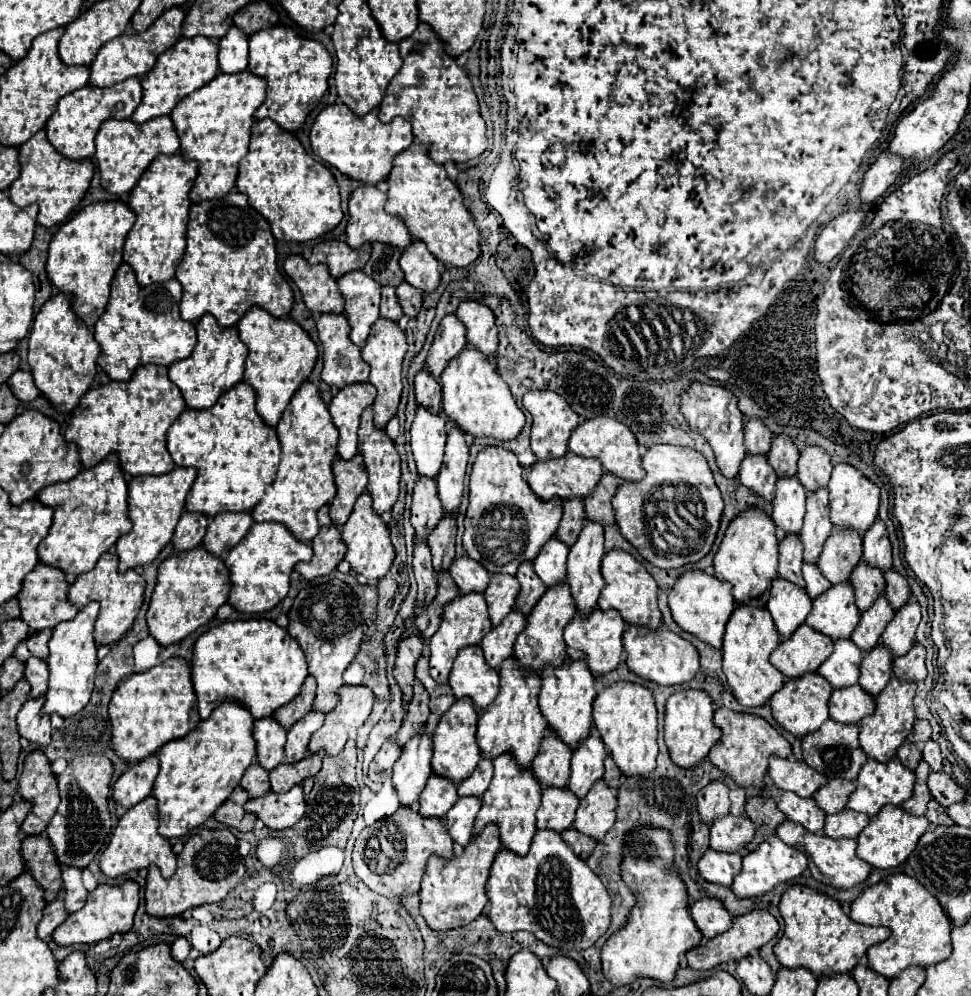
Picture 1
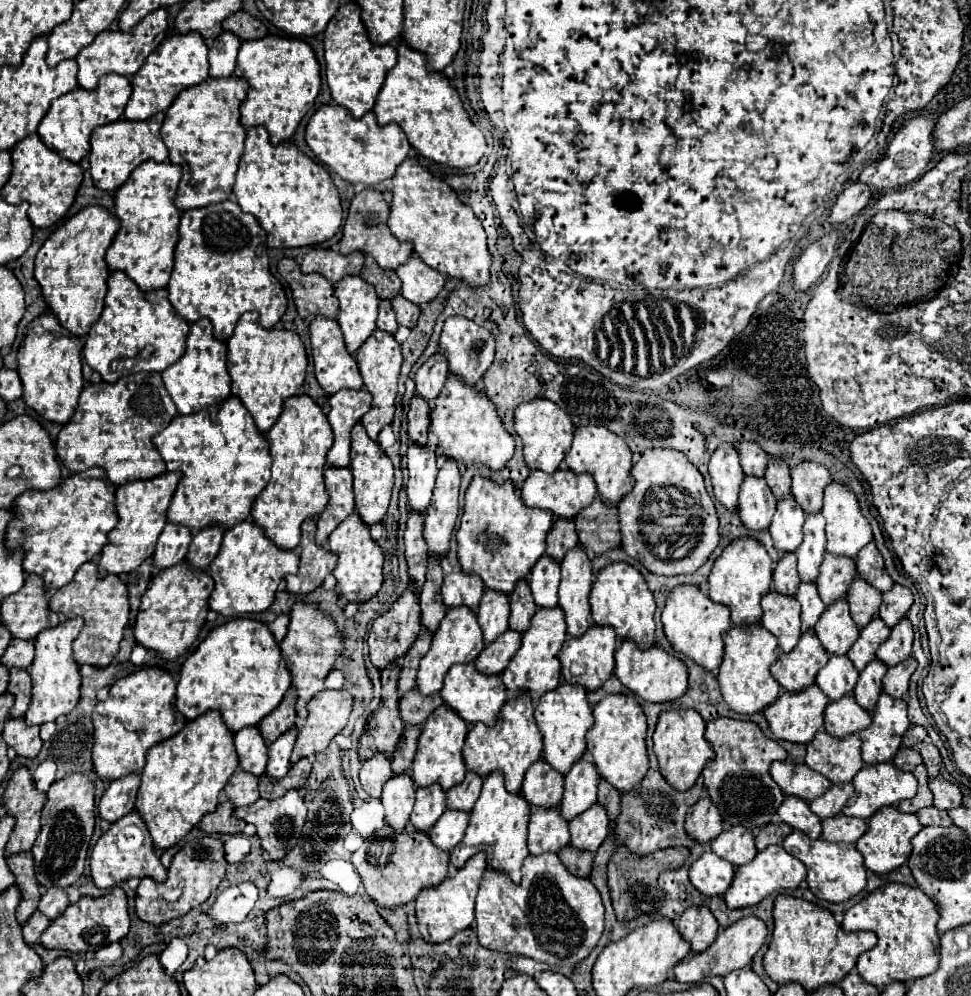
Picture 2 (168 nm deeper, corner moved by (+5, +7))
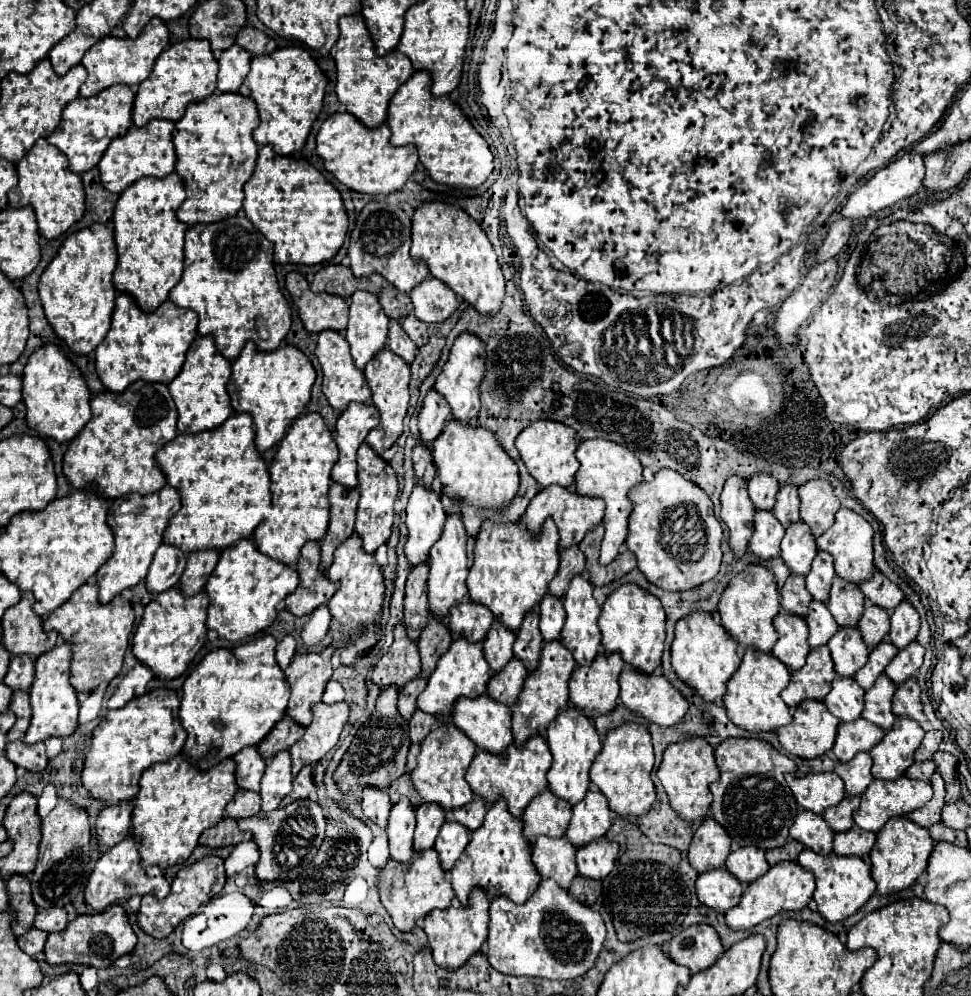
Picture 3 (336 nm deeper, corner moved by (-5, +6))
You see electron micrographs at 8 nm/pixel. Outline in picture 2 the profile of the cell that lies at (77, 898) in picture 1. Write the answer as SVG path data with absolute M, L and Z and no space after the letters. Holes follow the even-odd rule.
M52 885L52 887L46 889L44 897L40 899L38 909L40 909L46 917L56 919L60 913L64 913L64 909L66 909L68 905L70 905L70 901L68 901L66 887L56 887L56 885Z

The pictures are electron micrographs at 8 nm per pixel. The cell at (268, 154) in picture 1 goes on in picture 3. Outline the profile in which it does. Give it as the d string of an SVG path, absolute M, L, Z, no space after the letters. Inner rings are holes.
M264 146L244 194L244 214L274 244L274 264L314 266L328 262L342 248L348 216L340 192L308 162L280 156L272 146Z

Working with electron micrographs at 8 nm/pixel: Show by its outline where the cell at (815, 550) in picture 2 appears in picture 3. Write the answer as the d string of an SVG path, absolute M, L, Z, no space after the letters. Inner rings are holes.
M818 552L812 562L812 570L806 576L806 586L814 600L826 602L830 598L830 588L832 588L834 576L836 576L836 572L834 572L834 562L830 562L830 554Z

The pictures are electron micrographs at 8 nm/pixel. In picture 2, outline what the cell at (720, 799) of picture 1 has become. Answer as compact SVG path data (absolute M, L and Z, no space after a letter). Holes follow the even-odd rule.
M708 795L700 797L686 815L688 835L694 837L700 843L708 843L716 833L722 831L722 817L716 805L712 805L712 799Z

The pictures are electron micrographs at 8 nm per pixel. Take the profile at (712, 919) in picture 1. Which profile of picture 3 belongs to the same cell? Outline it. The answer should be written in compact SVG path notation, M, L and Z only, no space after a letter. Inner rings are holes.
M706 924L686 928L678 938L672 938L666 944L668 958L680 966L686 966L690 974L698 974L712 966L722 952L724 948L716 930Z

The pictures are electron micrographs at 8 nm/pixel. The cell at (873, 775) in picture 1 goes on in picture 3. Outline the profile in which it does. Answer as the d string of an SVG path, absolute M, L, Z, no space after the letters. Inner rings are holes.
M906 776L898 778L898 782L878 782L874 780L866 792L862 794L862 802L860 808L854 812L854 822L858 828L862 830L870 830L874 834L878 834L882 830L882 826L896 816L906 816L918 808L922 808L928 800L932 798L932 786L928 782L918 782L918 780L910 780Z

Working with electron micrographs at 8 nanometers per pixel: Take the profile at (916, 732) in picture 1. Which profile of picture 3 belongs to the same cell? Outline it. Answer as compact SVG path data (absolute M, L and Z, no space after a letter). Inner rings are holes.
M928 730L920 748L916 750L916 760L918 762L924 762L924 760L932 760L934 752L940 750L940 744L942 744L942 732L940 730Z

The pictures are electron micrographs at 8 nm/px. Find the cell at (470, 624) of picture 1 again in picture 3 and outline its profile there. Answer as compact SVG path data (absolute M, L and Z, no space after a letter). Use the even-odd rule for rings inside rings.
M464 638L452 642L450 650L438 660L436 670L428 678L426 690L418 696L418 710L436 716L438 722L446 722L452 716L454 704L460 698L478 698L486 692L486 684L490 680L490 668L486 666L486 658L482 658L482 642L470 644Z

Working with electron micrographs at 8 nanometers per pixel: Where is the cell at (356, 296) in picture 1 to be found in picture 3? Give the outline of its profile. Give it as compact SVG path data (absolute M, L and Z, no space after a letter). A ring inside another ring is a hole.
M354 292L350 298L348 328L344 332L346 342L354 358L354 366L364 366L386 346L388 342L388 318L374 294Z

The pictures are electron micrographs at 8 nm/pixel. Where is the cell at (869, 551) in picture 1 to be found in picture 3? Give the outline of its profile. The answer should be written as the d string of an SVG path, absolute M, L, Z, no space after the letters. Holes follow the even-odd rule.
M876 572L876 578L870 580L870 582L864 582L860 586L862 594L874 604L874 606L880 606L884 610L894 610L902 600L904 600L904 594L902 590L892 584L884 574Z

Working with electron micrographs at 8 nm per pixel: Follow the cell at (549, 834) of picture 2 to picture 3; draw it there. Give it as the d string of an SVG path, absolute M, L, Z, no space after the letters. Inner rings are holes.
M566 836L538 838L532 846L532 862L540 878L550 878L564 890L570 888L570 882L578 874L574 854L576 850L570 846L570 842L566 842Z

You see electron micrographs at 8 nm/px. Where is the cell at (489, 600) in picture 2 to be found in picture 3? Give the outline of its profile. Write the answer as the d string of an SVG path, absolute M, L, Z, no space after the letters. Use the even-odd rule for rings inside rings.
M494 620L486 640L482 642L484 658L490 666L492 674L502 672L502 668L512 660L512 644L514 644L516 634L506 630L498 620Z

